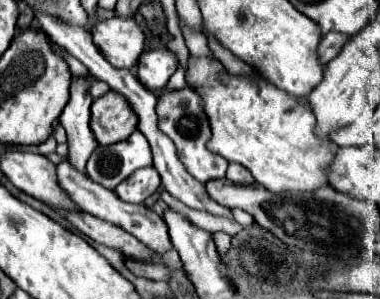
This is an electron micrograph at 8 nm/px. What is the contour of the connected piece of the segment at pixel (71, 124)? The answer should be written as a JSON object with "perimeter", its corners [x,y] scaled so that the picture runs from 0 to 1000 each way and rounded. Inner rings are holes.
{"perimeter":[[[192,261],[187,268],[187,328],[155,388],[155,415],[176,441],[176,488],[182,488],[176,542],[187,555],[197,555],[197,569],[208,569],[213,582],[224,582],[229,528],[261,488],[234,428],[239,341],[245,341],[245,328],[229,294],[229,261]]]}

